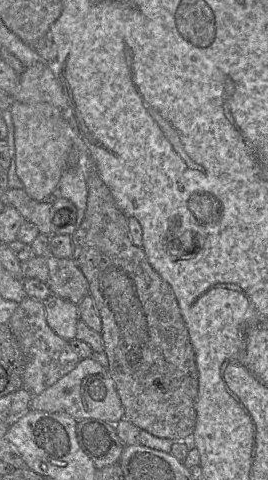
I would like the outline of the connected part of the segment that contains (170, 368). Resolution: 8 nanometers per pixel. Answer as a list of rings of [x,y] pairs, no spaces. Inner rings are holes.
[[[83,142],[77,153],[76,165],[81,165],[85,169],[87,207],[81,225],[71,236],[71,258],[87,279],[89,295],[92,296],[101,318],[100,334],[108,359],[108,372],[123,405],[122,420],[132,422],[140,430],[156,437],[188,441],[196,424],[199,375],[195,352],[175,294],[171,286],[150,265],[142,247],[132,243],[128,217],[115,204]]]

